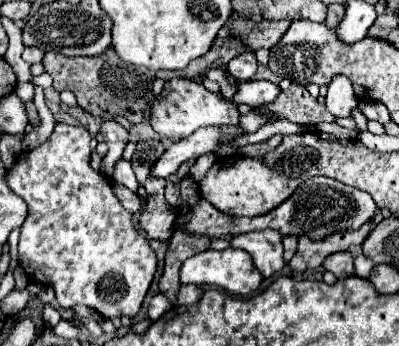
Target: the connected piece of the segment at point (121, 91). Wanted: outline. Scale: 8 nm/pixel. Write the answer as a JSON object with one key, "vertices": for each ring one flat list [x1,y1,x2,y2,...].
{"vertices":[[108,48,100,56,80,56,80,58,68,58,58,52,46,52,42,62,46,66,46,72,52,74,54,88,58,92,72,90,76,94,78,106,82,106,86,112,94,116,102,116,102,120,114,120,116,116,122,114,132,124,136,124,142,120,144,110,150,106,154,98,152,94,154,74,148,68,138,68,122,62,112,48]]}

